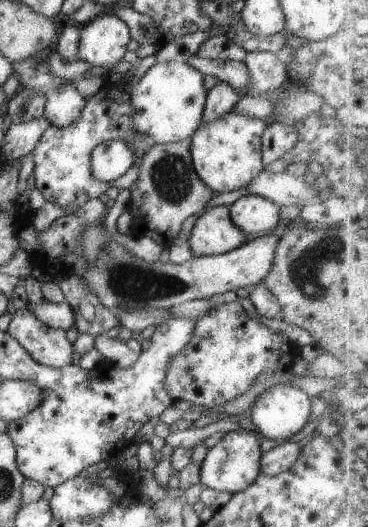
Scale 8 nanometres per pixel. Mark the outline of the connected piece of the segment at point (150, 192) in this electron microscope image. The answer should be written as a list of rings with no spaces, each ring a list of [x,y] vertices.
[[[187,137],[179,142],[157,143],[145,151],[138,166],[137,178],[128,188],[129,236],[149,237],[155,244],[168,248],[177,237],[181,223],[199,213],[206,202],[217,194],[210,191],[193,170],[189,147],[190,137]]]

